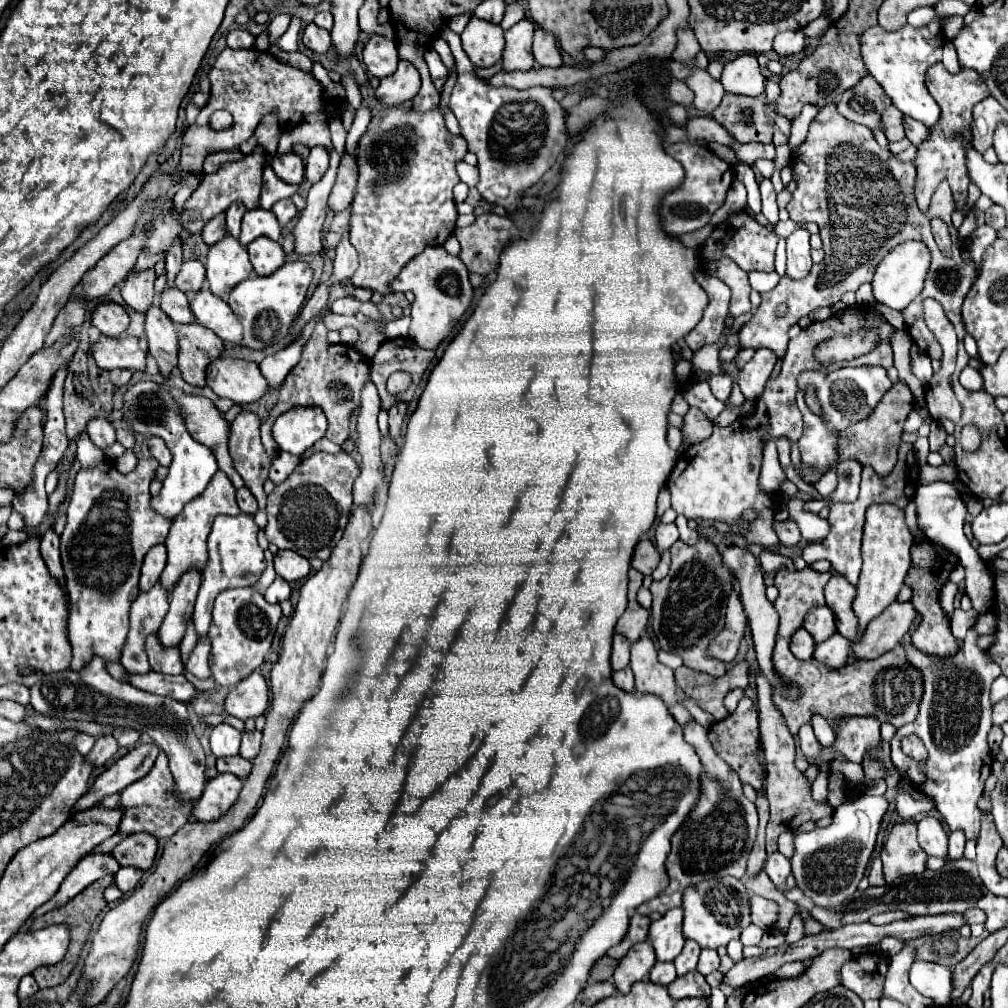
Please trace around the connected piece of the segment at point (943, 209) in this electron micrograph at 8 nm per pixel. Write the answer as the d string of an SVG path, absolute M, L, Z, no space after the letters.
M944 180L940 184L940 192L936 192L936 216L940 216L946 224L952 224L950 216L954 210L956 210L956 202L954 202L954 196L952 196L948 182Z

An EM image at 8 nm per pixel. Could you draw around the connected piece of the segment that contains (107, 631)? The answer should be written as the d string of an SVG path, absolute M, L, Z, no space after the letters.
M154 458L138 460L138 466L130 474L120 474L114 470L112 462L102 462L92 470L80 470L74 480L74 488L68 500L68 522L62 532L60 554L66 574L66 590L70 598L70 644L72 644L72 662L70 670L82 670L94 656L100 656L106 662L120 662L122 648L128 636L128 612L130 604L138 596L140 566L144 554L150 546L166 540L172 520L156 514L150 506L150 482L158 462Z

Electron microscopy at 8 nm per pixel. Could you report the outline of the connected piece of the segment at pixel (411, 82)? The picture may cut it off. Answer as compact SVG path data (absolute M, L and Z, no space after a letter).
M398 60L398 68L392 76L380 80L376 98L386 106L400 106L410 102L420 90L420 74L408 60Z

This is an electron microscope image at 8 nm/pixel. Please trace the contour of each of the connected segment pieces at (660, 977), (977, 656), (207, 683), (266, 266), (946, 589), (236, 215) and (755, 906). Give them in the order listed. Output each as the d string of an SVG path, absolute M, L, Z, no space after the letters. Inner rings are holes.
M656 962L654 968L650 970L650 980L660 986L668 986L670 982L676 980L676 970L672 962Z
M968 632L964 638L964 648L958 650L954 658L930 658L916 650L914 646L906 644L902 650L912 666L918 666L924 674L924 698L920 706L920 714L916 722L898 728L896 736L892 738L892 762L914 788L928 794L936 808L940 810L948 830L962 828L966 838L978 838L980 830L980 810L976 800L984 792L984 782L990 774L990 748L986 742L988 730L992 728L992 706L990 706L990 684L1002 674L1000 666L986 658L984 650L976 646L976 632ZM938 734L938 744L934 736ZM904 736L918 736L926 750L928 758L912 764L912 758L900 750L900 742Z
M186 672L184 676L186 676L186 678L188 678L196 688L198 688L198 692L203 692L205 688L213 688L216 685L212 676L208 676L207 679L198 679L194 674L192 674L192 672Z
M258 238L250 242L246 248L250 254L250 262L254 266L254 272L258 276L268 276L286 262L286 254L282 246L270 238Z
M950 580L940 590L940 606L946 612L948 620L952 620L952 614L954 614L954 598L956 598L956 592L958 592L958 586L954 582L950 582Z
M234 202L226 210L226 228L228 228L230 236L234 236L234 238L238 238L238 234L240 234L240 220L242 220L244 212L246 212L246 206L242 202Z
M760 896L750 898L750 914L752 914L752 924L760 926L762 930L774 930L776 918L778 918L778 904Z

